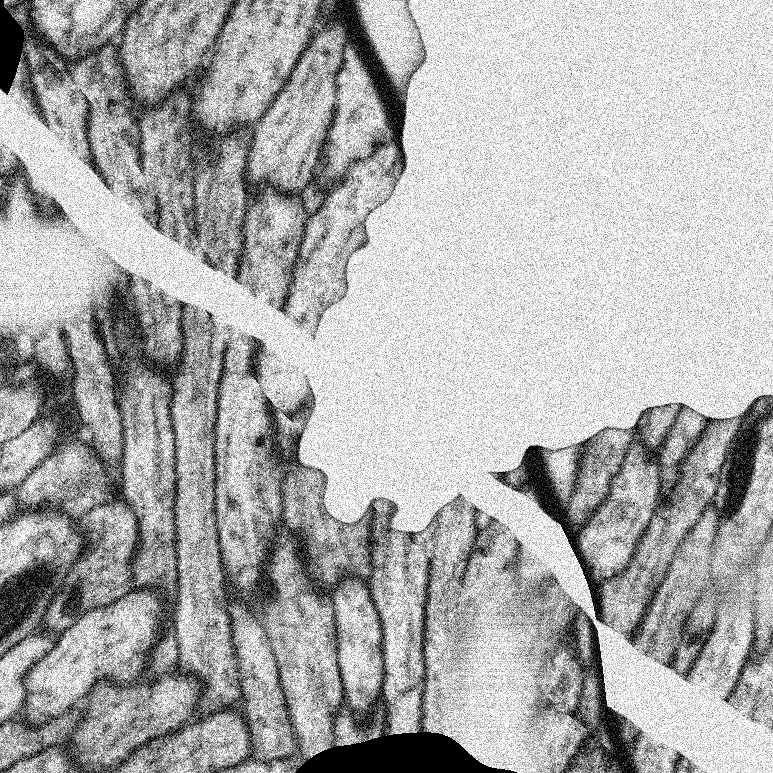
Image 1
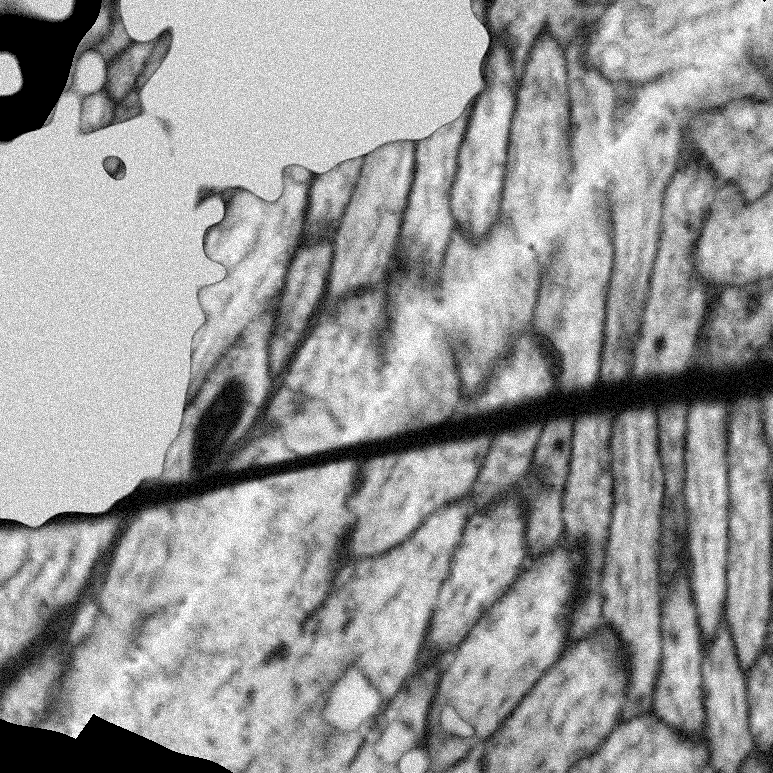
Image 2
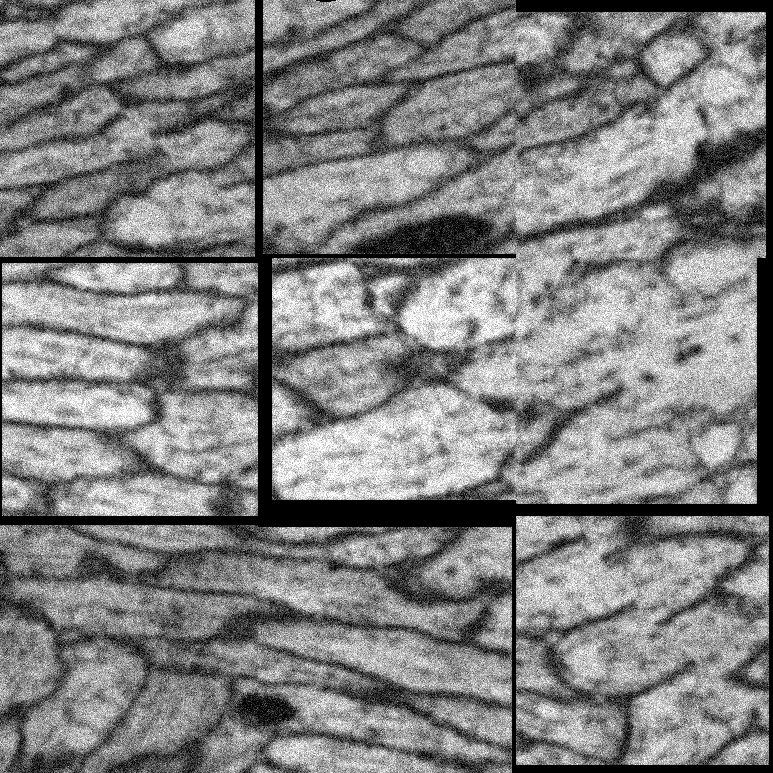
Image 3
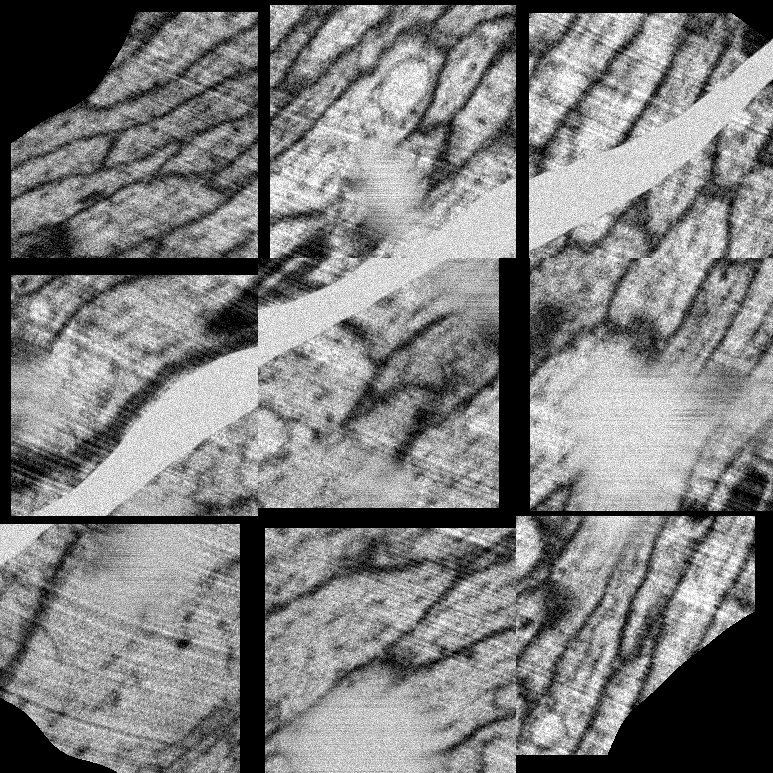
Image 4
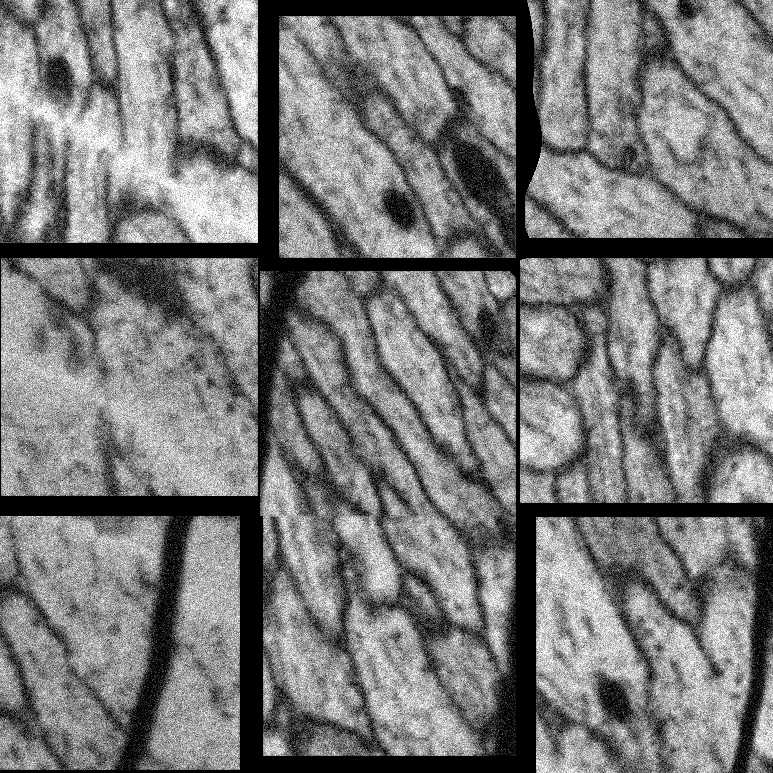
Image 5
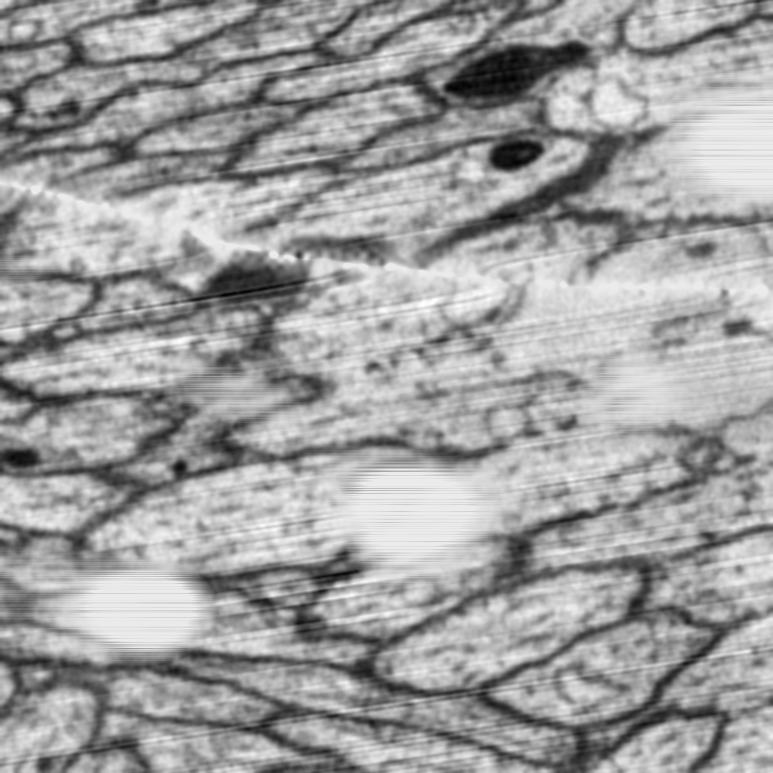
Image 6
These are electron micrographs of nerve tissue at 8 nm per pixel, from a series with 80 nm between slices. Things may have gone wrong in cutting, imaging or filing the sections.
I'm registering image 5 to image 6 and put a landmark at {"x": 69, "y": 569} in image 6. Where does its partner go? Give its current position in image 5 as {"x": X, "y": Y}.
{"x": 676, "y": 390}

